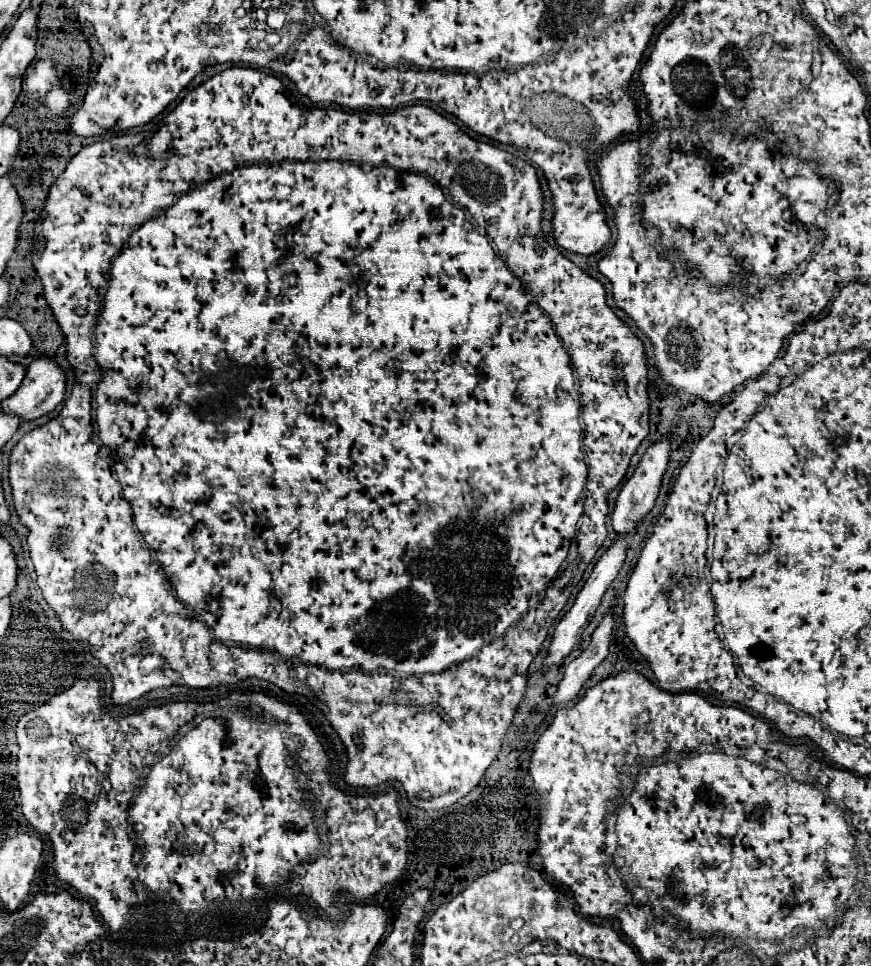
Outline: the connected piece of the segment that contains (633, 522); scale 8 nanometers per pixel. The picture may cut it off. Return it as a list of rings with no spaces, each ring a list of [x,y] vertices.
[[[665,438],[657,444],[653,444],[645,456],[641,458],[637,470],[633,472],[633,476],[623,484],[617,500],[615,500],[615,510],[613,510],[613,516],[611,516],[611,526],[617,534],[617,538],[629,534],[629,532],[635,532],[637,524],[643,520],[643,516],[653,508],[655,504],[655,498],[659,494],[659,488],[661,488],[661,478],[667,470],[667,462],[669,462],[669,454],[671,454],[671,442]]]

